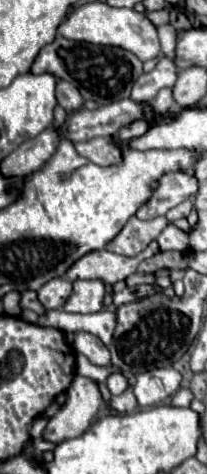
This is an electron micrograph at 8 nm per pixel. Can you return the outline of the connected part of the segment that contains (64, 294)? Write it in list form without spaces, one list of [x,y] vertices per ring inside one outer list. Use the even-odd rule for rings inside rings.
[[[55,278],[51,282],[47,282],[39,292],[39,302],[43,304],[45,310],[59,310],[63,308],[63,304],[67,302],[67,298],[71,296],[71,282],[69,280],[61,280],[61,278]]]

